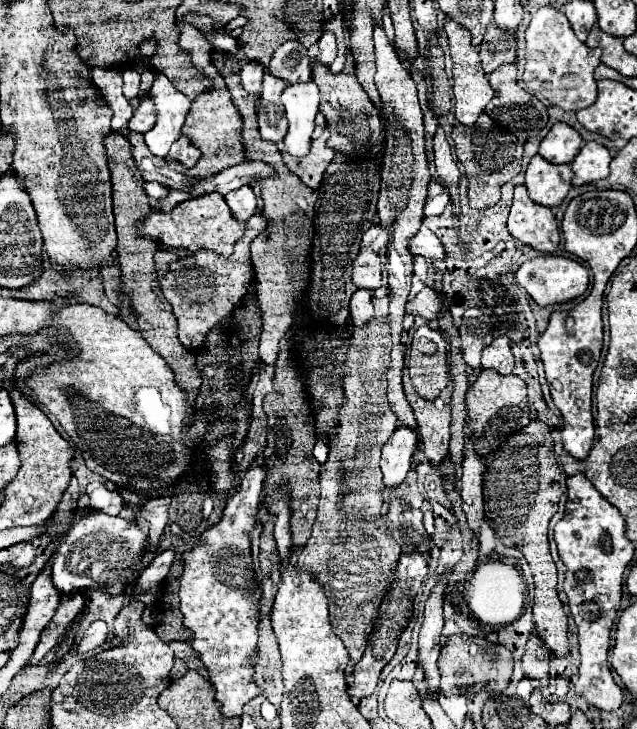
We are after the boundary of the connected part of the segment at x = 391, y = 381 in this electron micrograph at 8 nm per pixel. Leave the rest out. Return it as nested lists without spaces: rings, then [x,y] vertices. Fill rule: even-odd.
[[[376,25],[374,29],[374,43],[376,43],[376,87],[384,103],[384,127],[386,127],[386,149],[382,159],[382,183],[380,183],[380,199],[378,199],[378,215],[380,223],[390,231],[390,243],[388,243],[388,285],[392,291],[390,301],[390,327],[392,327],[392,363],[388,371],[388,401],[392,405],[392,411],[396,413],[398,421],[402,425],[408,425],[412,431],[416,431],[416,419],[412,413],[410,403],[404,397],[402,391],[402,367],[404,367],[404,355],[400,345],[400,333],[402,333],[402,319],[404,319],[404,305],[408,301],[410,293],[410,277],[412,277],[412,253],[408,251],[408,239],[416,235],[416,231],[422,225],[422,209],[426,201],[426,189],[430,183],[428,173],[428,161],[426,161],[426,149],[424,149],[424,121],[422,121],[422,109],[418,103],[416,85],[410,77],[410,73],[402,67],[394,47],[390,45],[384,29]]]

